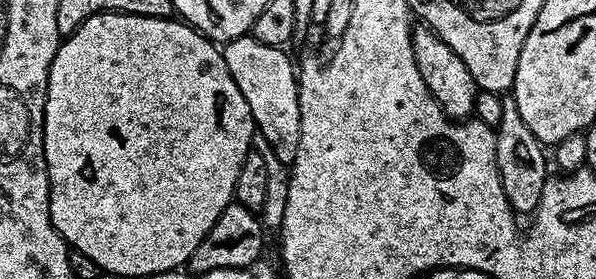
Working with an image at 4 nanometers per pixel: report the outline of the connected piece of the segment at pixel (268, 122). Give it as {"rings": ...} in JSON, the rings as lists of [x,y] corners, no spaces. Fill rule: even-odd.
{"rings":[[[248,34],[228,41],[222,49],[230,74],[249,105],[256,131],[267,142],[276,160],[290,166],[300,148],[301,118],[297,68],[283,48],[271,47]]]}

